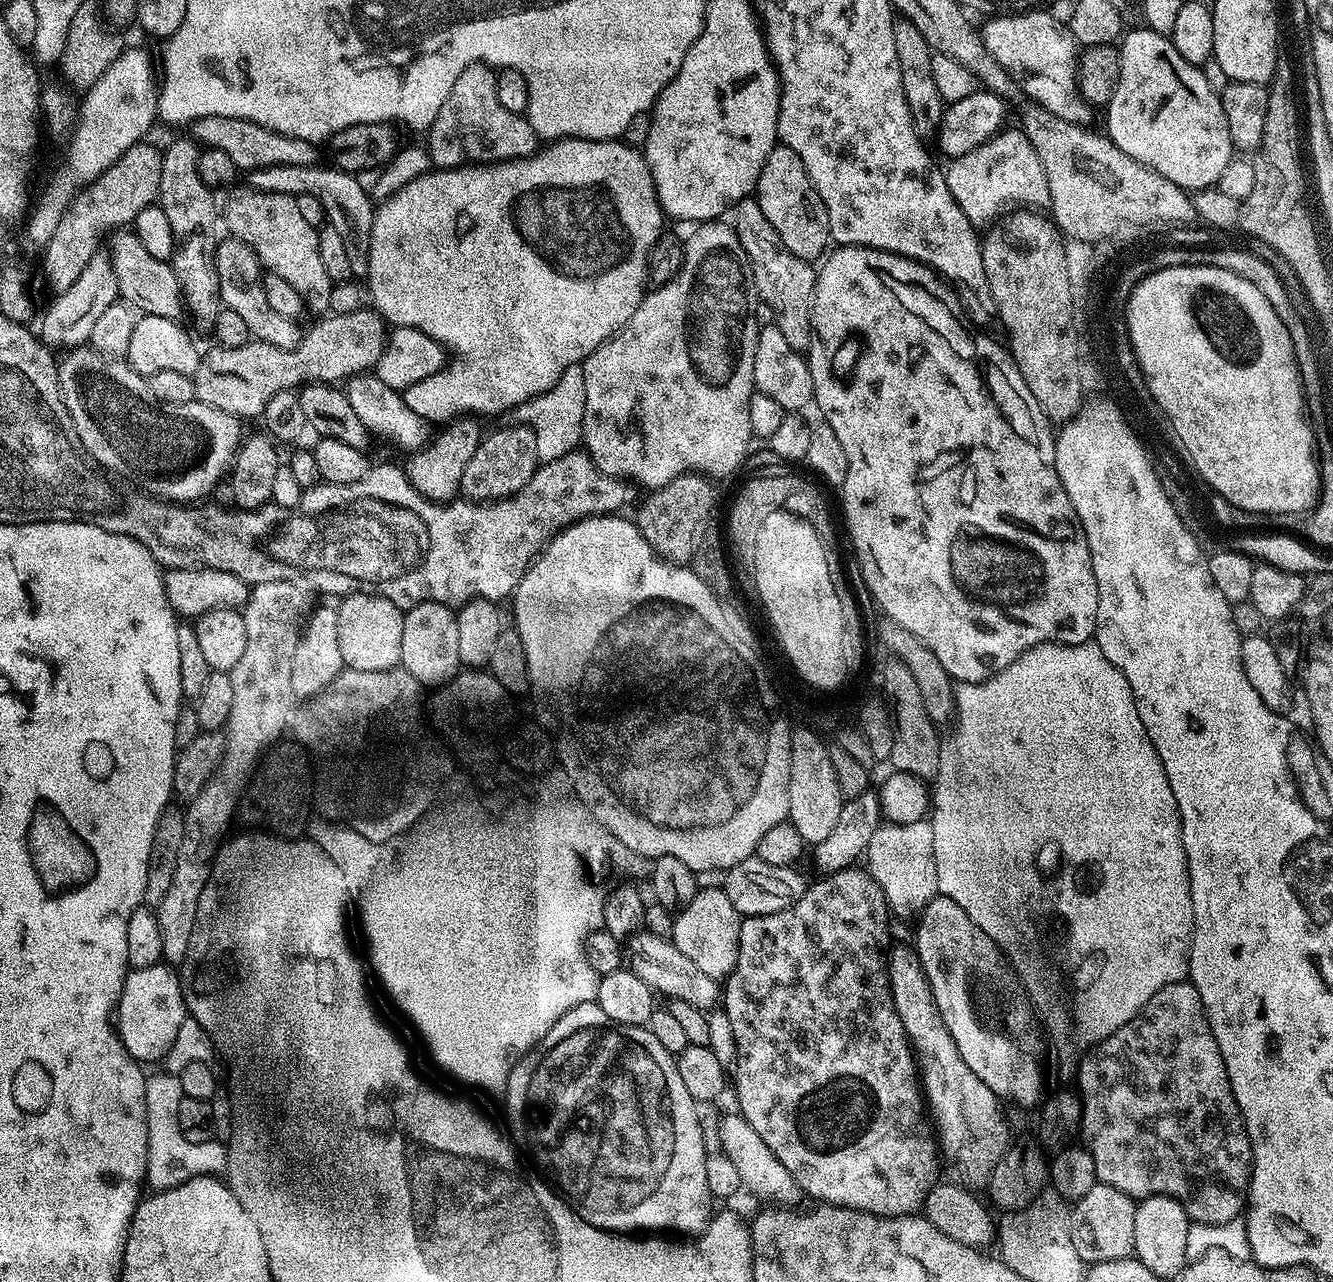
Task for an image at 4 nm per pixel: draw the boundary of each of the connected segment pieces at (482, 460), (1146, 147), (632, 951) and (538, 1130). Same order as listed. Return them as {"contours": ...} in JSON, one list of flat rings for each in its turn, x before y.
{"contours":[[[512,422,509,428,500,428,483,437,474,450,474,458,466,462,466,470,462,470,460,492,473,502,482,500,501,500,512,496,530,482,538,465,538,438,532,427,519,422]],[[1137,26,1133,32,1131,30,1125,31,1122,39,1119,41,1118,51,1120,53,1118,86,1114,90,1110,102,1106,105,1106,112,1108,112,1108,128,1106,127,1106,134,1108,137,1118,146,1118,150,1130,154,1130,158,1134,158,1138,162,1142,162,1150,170,1162,174,1162,178,1170,178,1170,182,1174,182,1180,188,1185,190,1199,190,1201,188,1213,187,1216,180,1222,174,1222,170,1226,170,1226,166,1234,158,1234,149,1232,139,1230,138,1230,126,1226,126,1226,114,1222,110,1220,97,1210,88,1201,69,1197,65,1186,62,1186,58,1182,58,1182,54,1178,54,1178,50,1174,50,1172,41,1168,36,1151,32,1143,26]],[[640,930,626,940,626,964,632,973,646,982,657,993,660,992,664,998,690,1002,690,1006,711,1010,717,1007,722,996,721,985,710,974,698,970,682,950,672,945,671,939,663,936,655,936,647,930]],[[594,1002,574,1006,566,1014,562,1014,562,1018,558,1018,558,1022,554,1022,554,1026,547,1032,547,1034,545,1034,545,1036,543,1036,542,1039,540,1039,540,1043,516,1063,514,1070,510,1070,510,1078,508,1079,508,1086,506,1089,506,1097,507,1096,508,1124,512,1127,513,1132,511,1135,513,1137,521,1136,521,1138,524,1139,524,1144,528,1147,529,1154,536,1159,537,1166,535,1165,535,1167,539,1169,541,1173,544,1171,545,1174,543,1173,543,1175,547,1177,549,1181,551,1181,550,1179,553,1180,551,1183,558,1189,559,1195,566,1201,569,1209,575,1212,576,1218,578,1220,583,1220,587,1227,599,1228,608,1234,632,1234,632,1231,634,1231,635,1228,669,1228,672,1232,692,1232,691,1234,700,1234,703,1233,705,1228,709,1227,710,1217,713,1215,711,1212,712,1204,714,1205,714,1198,710,1194,710,1186,706,1186,706,1158,708,1157,708,1152,706,1152,704,1148,703,1128,699,1125,698,1115,695,1114,697,1101,690,1098,690,1094,686,1090,686,1085,682,1082,682,1074,678,1074,676,1057,671,1056,670,1053,658,1043,658,1038,654,1038,654,1034,650,1034,647,1027,641,1026,635,1028,629,1024,613,1024,611,1018,608,1017,608,1015]]]}

